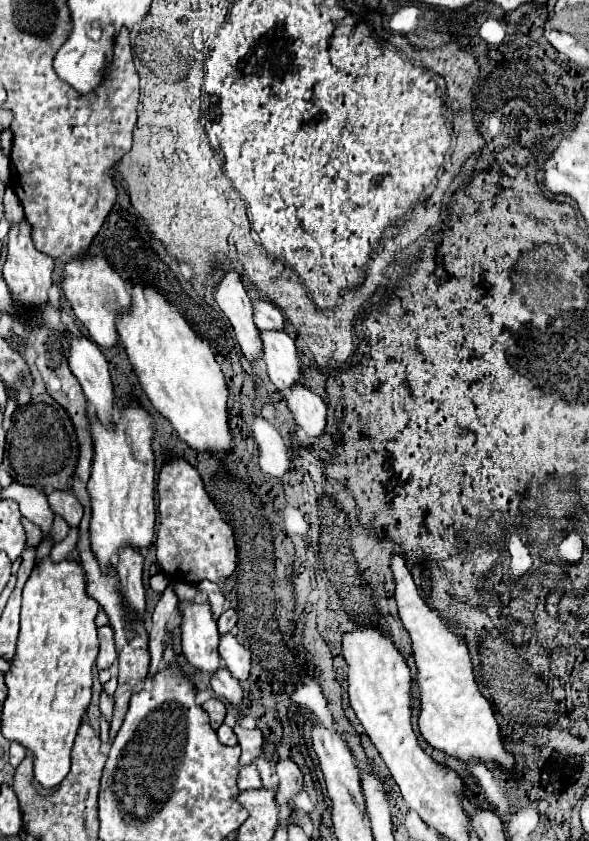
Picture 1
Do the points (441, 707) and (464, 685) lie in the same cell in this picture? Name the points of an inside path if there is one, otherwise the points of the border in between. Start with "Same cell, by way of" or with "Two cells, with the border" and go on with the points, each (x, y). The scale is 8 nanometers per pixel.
Same cell, by way of (450, 693)

